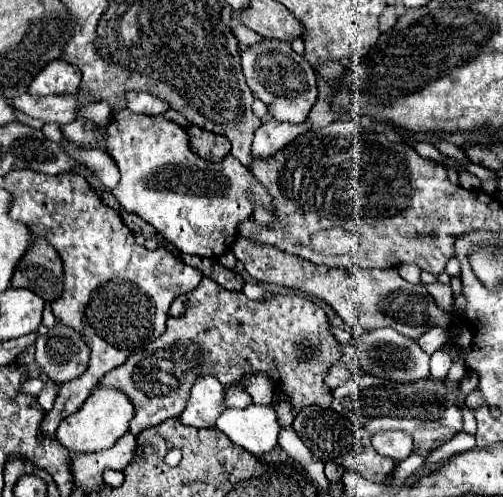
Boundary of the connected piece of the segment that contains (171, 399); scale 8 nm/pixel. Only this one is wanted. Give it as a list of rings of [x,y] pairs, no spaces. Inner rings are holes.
[[[204,277],[200,285],[188,293],[186,311],[180,317],[168,319],[168,329],[158,339],[150,341],[142,351],[134,353],[124,361],[120,367],[108,371],[100,381],[98,387],[114,387],[120,389],[134,405],[134,417],[130,421],[130,433],[138,435],[140,431],[160,425],[168,417],[180,417],[192,383],[202,375],[214,375],[224,387],[240,385],[242,377],[250,373],[266,373],[282,393],[290,397],[296,411],[306,405],[322,405],[328,407],[332,395],[324,387],[324,377],[332,363],[340,359],[338,343],[330,333],[330,323],[326,313],[312,301],[302,299],[298,295],[280,295],[276,293],[270,301],[248,301],[242,291],[228,291],[216,281]]]

